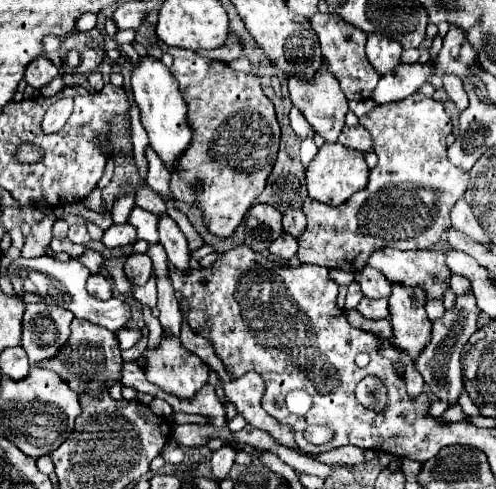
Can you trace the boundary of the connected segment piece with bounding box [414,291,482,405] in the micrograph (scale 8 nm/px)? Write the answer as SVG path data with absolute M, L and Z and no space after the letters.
M468 291L466 295L456 295L454 307L448 309L440 319L434 321L432 327L432 339L428 341L428 345L422 349L422 353L416 359L416 369L420 371L420 375L424 377L424 383L428 385L430 393L434 393L438 399L448 401L450 405L458 401L460 391L464 389L462 383L462 365L460 365L460 353L464 349L464 345L468 343L470 335L478 329L478 317L480 317L480 307L476 305L476 297L472 291Z

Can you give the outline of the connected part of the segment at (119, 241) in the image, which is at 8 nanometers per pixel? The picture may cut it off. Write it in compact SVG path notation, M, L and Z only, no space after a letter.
M124 223L124 225L114 225L108 231L104 231L102 245L106 249L116 249L126 243L132 243L134 239L136 239L136 229L130 223Z

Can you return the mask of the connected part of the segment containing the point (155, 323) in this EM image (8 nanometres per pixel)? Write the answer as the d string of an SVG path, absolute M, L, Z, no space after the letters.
M142 306L142 311L145 324L149 330L147 347L149 349L153 349L154 347L157 347L159 345L163 330L160 325L159 319L153 317L149 307Z

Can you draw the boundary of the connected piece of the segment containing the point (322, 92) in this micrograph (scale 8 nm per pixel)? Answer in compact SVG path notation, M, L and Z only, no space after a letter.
M322 63L320 69L316 71L316 75L312 79L302 79L298 75L288 75L286 77L288 89L290 89L290 99L292 103L304 113L306 121L328 141L328 143L336 143L338 135L344 127L344 117L348 113L348 101L338 85L338 79L330 73L328 63Z

